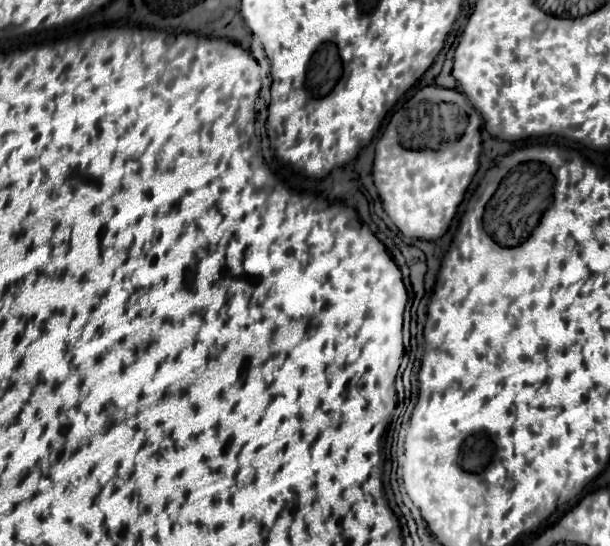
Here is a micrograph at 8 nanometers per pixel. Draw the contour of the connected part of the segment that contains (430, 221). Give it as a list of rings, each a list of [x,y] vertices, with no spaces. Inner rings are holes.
[[[437,85],[423,87],[423,95],[419,95],[419,103],[455,103],[459,109],[469,109],[471,125],[467,127],[465,135],[450,143],[442,143],[437,150],[427,147],[405,148],[399,141],[397,126],[402,120],[405,109],[395,111],[392,118],[379,136],[375,146],[375,158],[373,161],[373,181],[381,195],[383,209],[387,211],[393,225],[403,233],[405,237],[415,239],[437,239],[447,229],[451,219],[455,217],[455,211],[459,203],[463,201],[463,195],[477,171],[477,159],[481,153],[481,117],[475,115],[475,109],[471,103],[467,103],[467,97],[455,89],[441,89]]]

